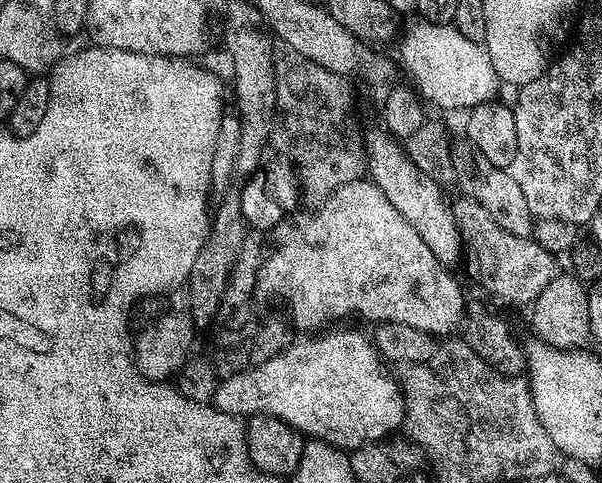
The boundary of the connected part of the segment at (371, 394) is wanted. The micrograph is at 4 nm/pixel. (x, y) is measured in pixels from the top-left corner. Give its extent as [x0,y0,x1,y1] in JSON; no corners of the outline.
[212,335,404,449]

